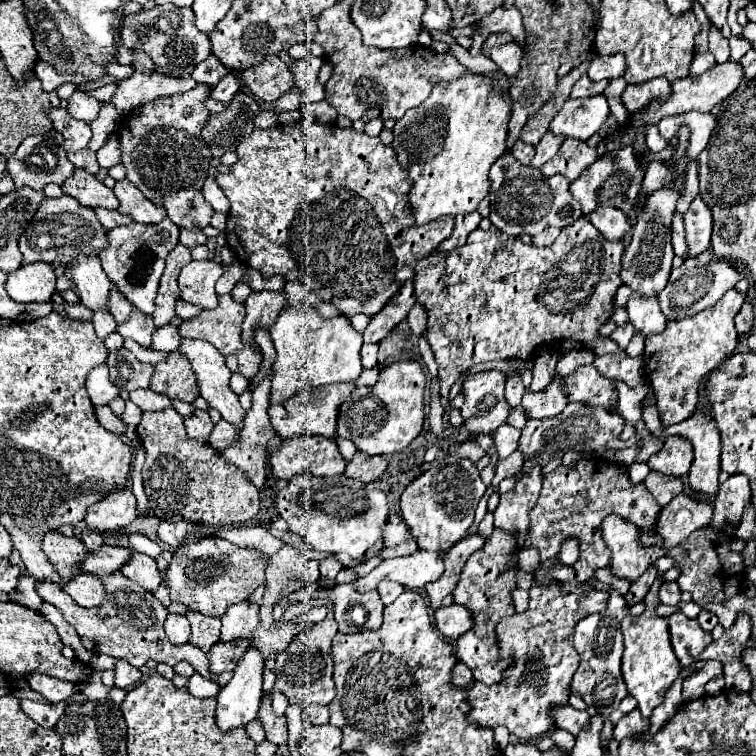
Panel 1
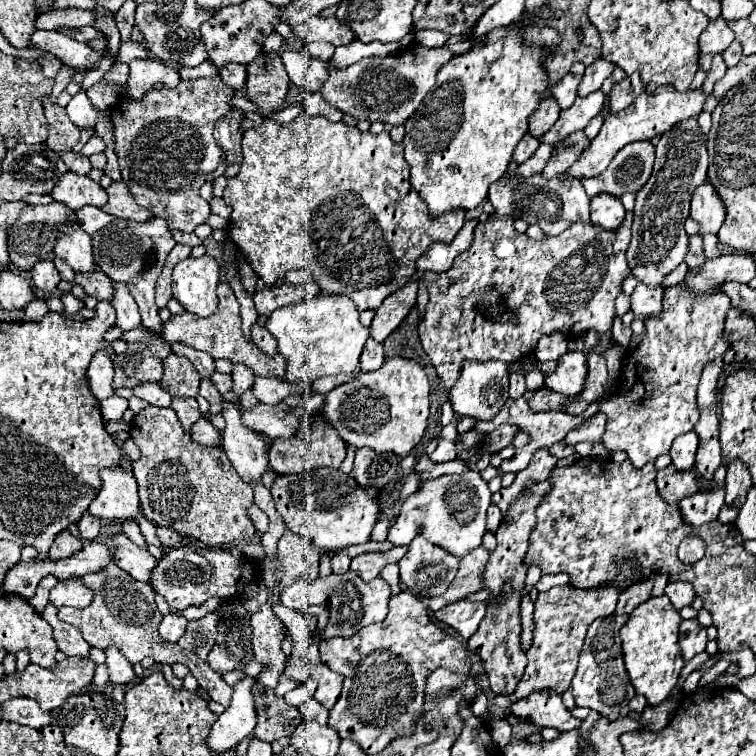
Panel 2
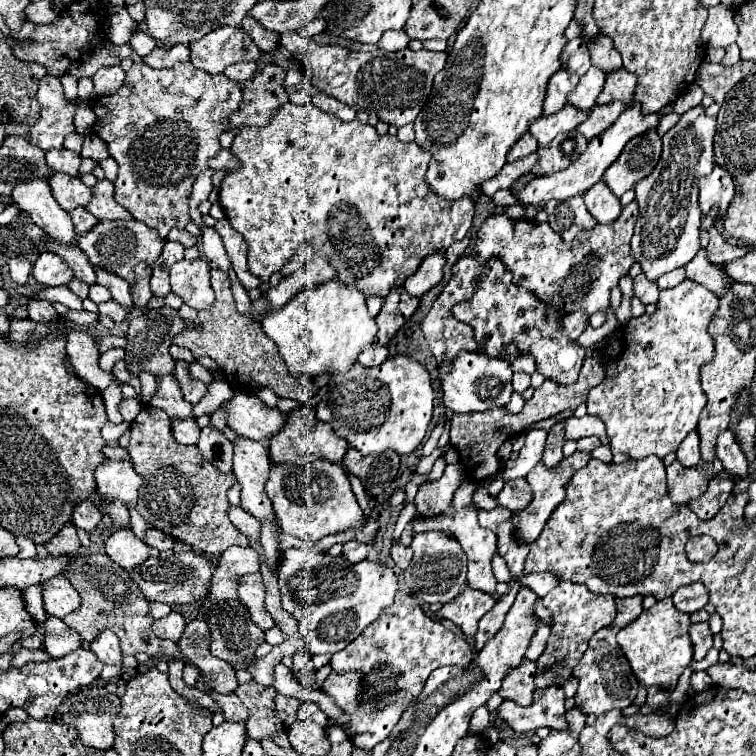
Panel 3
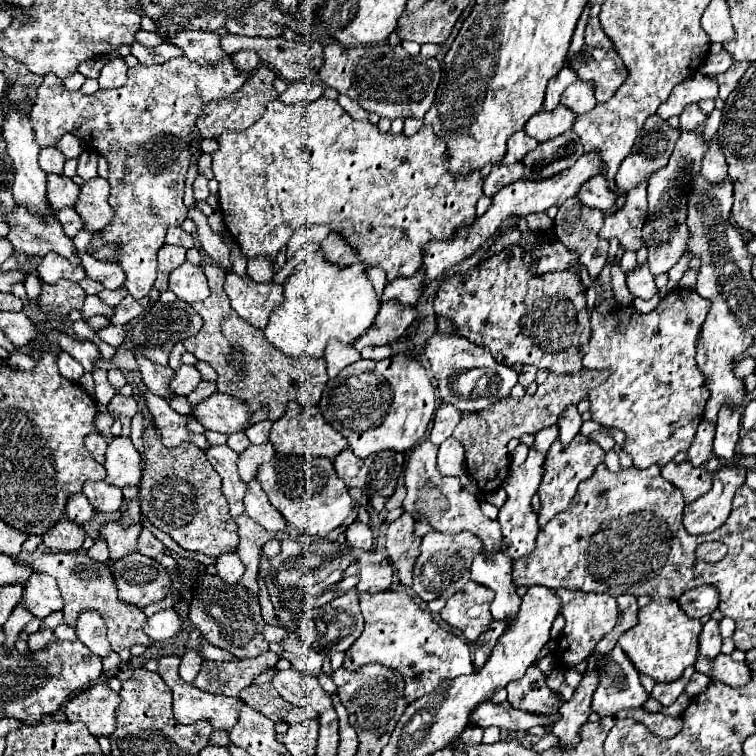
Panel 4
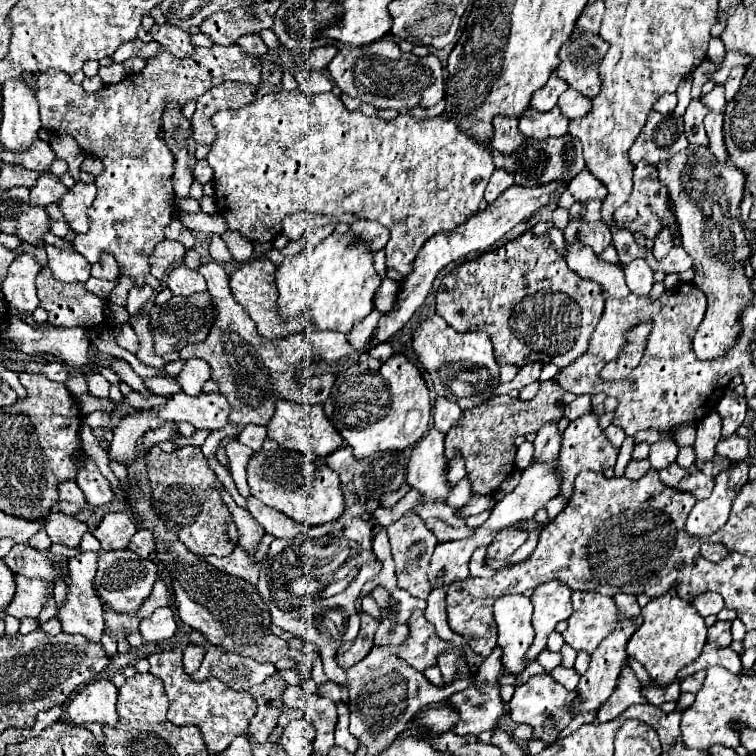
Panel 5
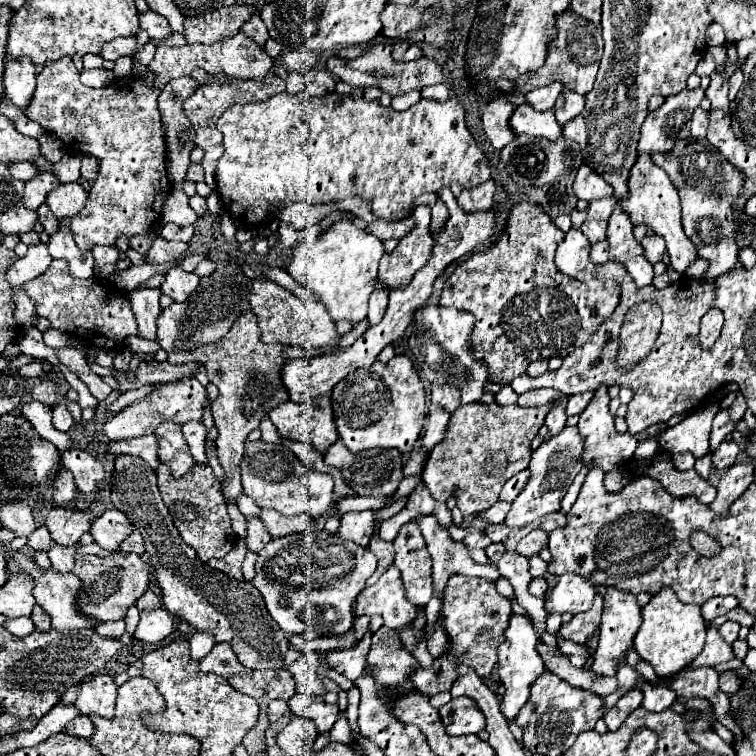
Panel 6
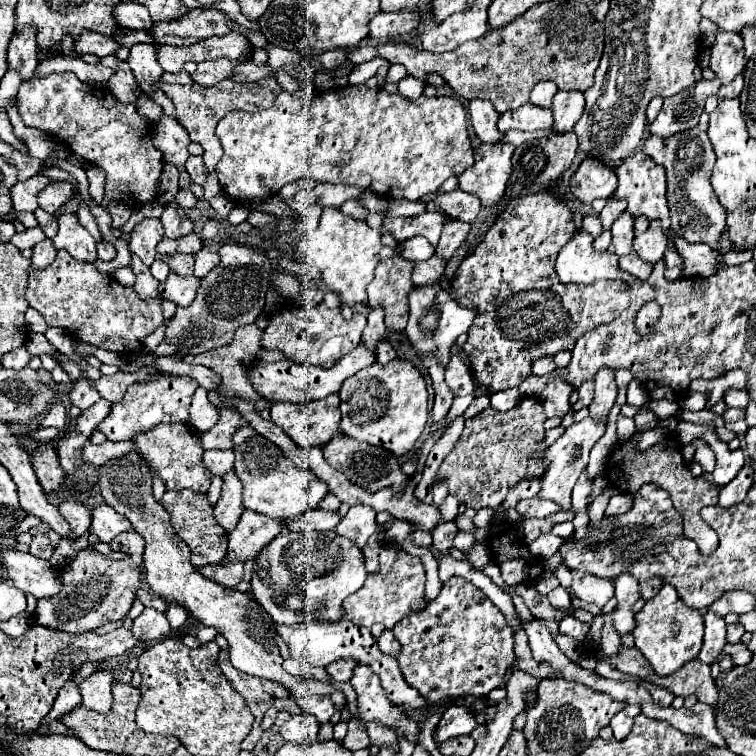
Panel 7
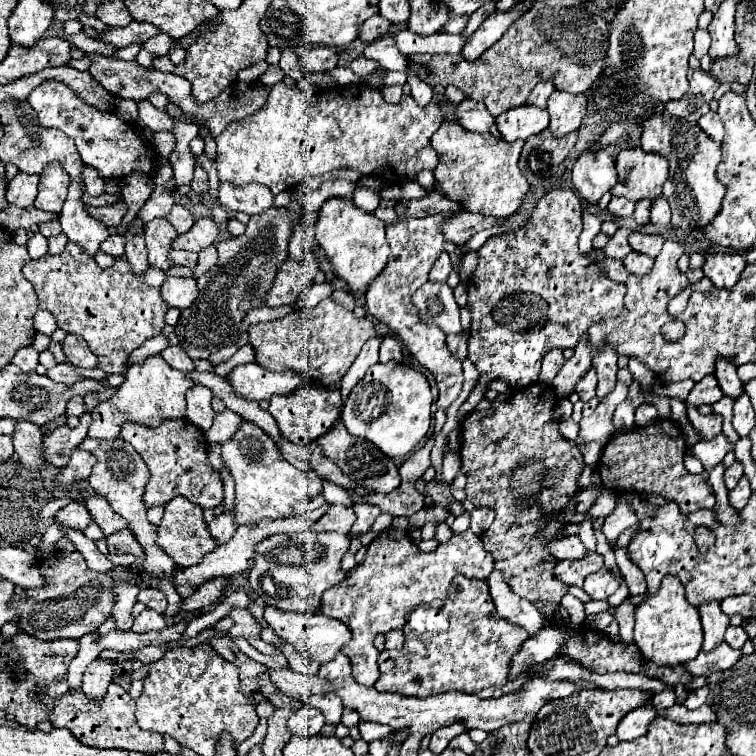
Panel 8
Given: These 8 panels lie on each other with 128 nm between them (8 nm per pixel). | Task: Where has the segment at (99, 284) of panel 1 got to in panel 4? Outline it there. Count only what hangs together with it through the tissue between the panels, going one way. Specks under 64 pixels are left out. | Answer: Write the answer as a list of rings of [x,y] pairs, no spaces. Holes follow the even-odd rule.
[[[10,108],[8,114],[6,114],[2,138],[8,144],[8,154],[10,154],[12,162],[14,162],[14,170],[16,170],[16,178],[14,178],[14,186],[12,186],[14,202],[18,206],[24,206],[24,208],[32,210],[32,214],[36,214],[42,220],[56,218],[56,212],[46,202],[46,174],[44,174],[44,170],[40,170],[40,164],[38,164],[40,146],[36,146],[28,114],[24,114],[24,112],[16,110],[16,108]]]

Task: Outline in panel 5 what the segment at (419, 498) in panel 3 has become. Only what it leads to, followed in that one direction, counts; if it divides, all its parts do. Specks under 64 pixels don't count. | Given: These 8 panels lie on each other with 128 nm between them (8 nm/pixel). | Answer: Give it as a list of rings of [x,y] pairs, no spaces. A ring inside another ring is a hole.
[[[430,428],[428,434],[414,446],[408,468],[406,468],[406,482],[420,492],[420,502],[412,508],[412,512],[420,514],[420,518],[430,520],[430,518],[438,518],[444,520],[448,526],[452,528],[464,528],[466,526],[466,518],[458,514],[456,508],[446,504],[446,496],[450,494],[452,486],[446,478],[446,458],[444,458],[444,434],[438,432],[436,428]],[[508,526],[506,530],[498,530],[494,536],[494,542],[490,542],[490,546],[486,548],[486,558],[488,560],[504,560],[518,546],[522,546],[526,538],[528,538],[528,532],[520,532],[514,526]]]

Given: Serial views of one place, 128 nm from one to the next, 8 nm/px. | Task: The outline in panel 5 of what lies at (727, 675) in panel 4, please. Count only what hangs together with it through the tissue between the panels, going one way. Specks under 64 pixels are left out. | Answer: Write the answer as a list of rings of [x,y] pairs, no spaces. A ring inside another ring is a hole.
[[[706,644],[702,654],[692,664],[688,664],[684,670],[680,670],[676,680],[696,674],[698,670],[708,670],[710,666],[722,666],[732,674],[742,674],[742,670],[744,670],[740,664],[740,656],[732,648],[718,648],[714,644]]]

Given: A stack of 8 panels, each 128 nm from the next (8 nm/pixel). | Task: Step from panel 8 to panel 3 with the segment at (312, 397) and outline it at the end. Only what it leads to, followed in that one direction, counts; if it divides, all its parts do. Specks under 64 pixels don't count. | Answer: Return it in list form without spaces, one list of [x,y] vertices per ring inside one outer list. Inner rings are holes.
[[[300,406],[294,412],[290,412],[286,426],[270,438],[270,458],[274,464],[286,464],[286,462],[306,464],[314,460],[342,462],[346,450],[348,450],[348,442],[344,438],[334,436],[332,426],[328,426],[328,422],[320,422],[312,406]]]

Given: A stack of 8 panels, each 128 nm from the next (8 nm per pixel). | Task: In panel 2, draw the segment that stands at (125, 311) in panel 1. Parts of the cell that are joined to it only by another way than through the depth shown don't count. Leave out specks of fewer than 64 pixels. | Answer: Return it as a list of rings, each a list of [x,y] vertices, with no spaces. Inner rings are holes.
[[[96,270],[92,276],[80,276],[76,274],[76,282],[84,286],[86,294],[88,296],[96,296],[98,302],[112,302],[112,292],[114,292],[114,286],[110,282],[110,278],[102,272],[102,270]]]

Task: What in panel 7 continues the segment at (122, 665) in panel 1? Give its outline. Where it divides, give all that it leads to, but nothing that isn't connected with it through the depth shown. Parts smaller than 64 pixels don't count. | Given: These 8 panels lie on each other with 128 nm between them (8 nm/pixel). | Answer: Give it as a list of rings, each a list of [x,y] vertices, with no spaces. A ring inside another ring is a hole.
[[[10,548],[2,556],[2,564],[6,566],[8,578],[14,580],[16,588],[34,598],[52,598],[60,592],[60,572],[48,562],[32,556],[30,552],[24,554],[16,548]]]

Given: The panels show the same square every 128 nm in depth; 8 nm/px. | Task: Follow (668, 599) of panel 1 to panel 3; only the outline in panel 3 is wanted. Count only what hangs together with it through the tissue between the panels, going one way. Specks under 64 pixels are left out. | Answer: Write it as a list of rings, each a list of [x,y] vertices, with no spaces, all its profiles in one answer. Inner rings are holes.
[[[704,584],[680,586],[680,590],[676,590],[676,594],[672,594],[672,600],[680,612],[692,614],[696,610],[702,610],[708,604],[708,590],[704,588]]]

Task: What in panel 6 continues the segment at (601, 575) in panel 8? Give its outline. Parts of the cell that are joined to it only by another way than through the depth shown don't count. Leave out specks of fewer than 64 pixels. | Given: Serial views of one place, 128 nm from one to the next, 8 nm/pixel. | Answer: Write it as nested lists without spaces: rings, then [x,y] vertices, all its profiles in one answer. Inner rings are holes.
[[[562,574],[558,582],[546,590],[544,608],[548,614],[578,614],[592,606],[592,598],[598,592],[592,582],[576,574]]]

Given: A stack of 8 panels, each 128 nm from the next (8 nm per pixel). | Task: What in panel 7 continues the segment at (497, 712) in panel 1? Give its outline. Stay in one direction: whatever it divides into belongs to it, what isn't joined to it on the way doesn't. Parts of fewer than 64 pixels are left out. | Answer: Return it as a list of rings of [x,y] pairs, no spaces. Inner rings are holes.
[[[566,616],[562,622],[560,622],[560,632],[566,634],[566,636],[572,636],[576,640],[584,640],[586,638],[586,632],[590,630],[590,624],[588,622],[580,622],[572,616]]]

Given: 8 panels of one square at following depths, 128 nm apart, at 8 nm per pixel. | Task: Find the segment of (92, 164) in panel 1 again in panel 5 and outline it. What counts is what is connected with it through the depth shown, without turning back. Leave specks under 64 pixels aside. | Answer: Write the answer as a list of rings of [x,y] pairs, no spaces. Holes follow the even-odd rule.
[[[36,140],[28,152],[12,154],[12,152],[8,152],[8,150],[4,148],[2,160],[4,160],[6,164],[22,164],[22,166],[28,168],[28,170],[36,170],[36,172],[44,174],[44,172],[50,172],[50,166],[54,164],[56,154],[54,154],[54,150],[50,148],[48,142]]]

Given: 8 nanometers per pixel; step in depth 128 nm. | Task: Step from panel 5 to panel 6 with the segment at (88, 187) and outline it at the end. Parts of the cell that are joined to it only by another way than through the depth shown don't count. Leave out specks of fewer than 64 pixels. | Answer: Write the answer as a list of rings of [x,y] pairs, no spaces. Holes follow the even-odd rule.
[[[74,182],[74,184],[62,184],[58,190],[50,192],[46,204],[50,206],[50,210],[58,220],[64,220],[80,214],[86,200],[88,200],[88,192],[78,182]]]

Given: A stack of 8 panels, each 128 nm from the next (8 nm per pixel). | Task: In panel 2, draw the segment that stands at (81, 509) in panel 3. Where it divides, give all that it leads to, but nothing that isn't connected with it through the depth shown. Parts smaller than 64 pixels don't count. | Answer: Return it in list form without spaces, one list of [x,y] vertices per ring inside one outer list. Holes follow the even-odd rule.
[[[86,512],[86,514],[80,518],[80,522],[78,522],[78,530],[80,530],[82,540],[92,542],[92,540],[98,536],[98,532],[100,532],[100,520],[98,520],[96,516],[90,516],[90,514]]]

